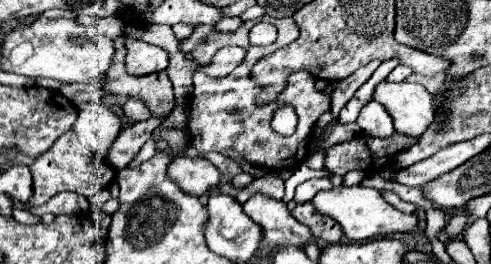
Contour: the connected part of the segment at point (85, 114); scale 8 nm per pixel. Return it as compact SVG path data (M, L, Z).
M100 102L78 104L78 120L74 132L78 138L90 146L92 154L100 160L106 160L112 142L120 134L120 120Z

